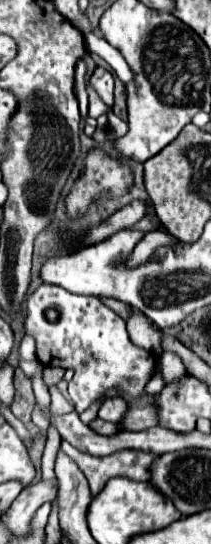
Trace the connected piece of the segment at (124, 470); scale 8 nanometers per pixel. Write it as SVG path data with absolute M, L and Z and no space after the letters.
M61 442L61 452L67 454L79 466L79 470L85 474L93 496L97 496L103 490L103 486L111 478L117 478L117 476L147 482L149 480L149 466L155 458L153 454L137 452L137 450L133 450L133 452L121 450L111 456L95 458L95 456L89 456L89 454L75 450L75 446L71 446L69 442Z

